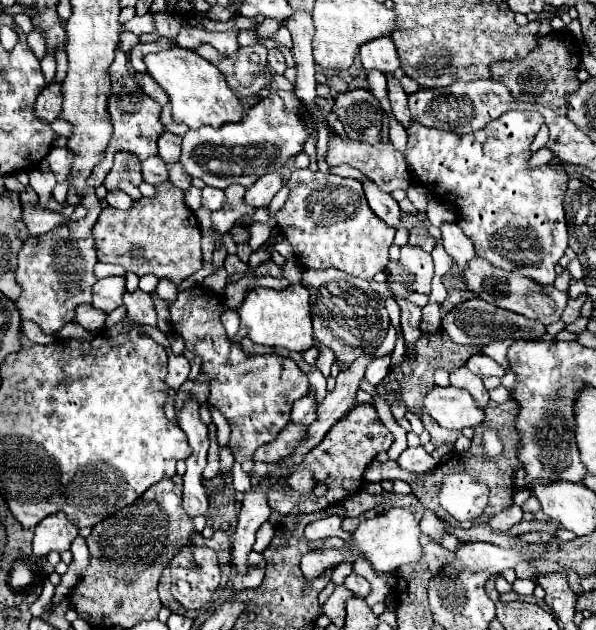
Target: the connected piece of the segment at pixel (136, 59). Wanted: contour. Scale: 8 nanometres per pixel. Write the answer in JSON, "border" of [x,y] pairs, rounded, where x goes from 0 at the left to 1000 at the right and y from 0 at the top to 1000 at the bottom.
{"border":[[[265,63],[265,67],[252,67],[252,70],[232,70],[218,79],[218,98],[225,105],[228,114],[242,114],[242,89],[252,86],[252,83],[265,83],[265,79],[275,79],[275,76],[289,76],[292,67],[289,63]]]}

